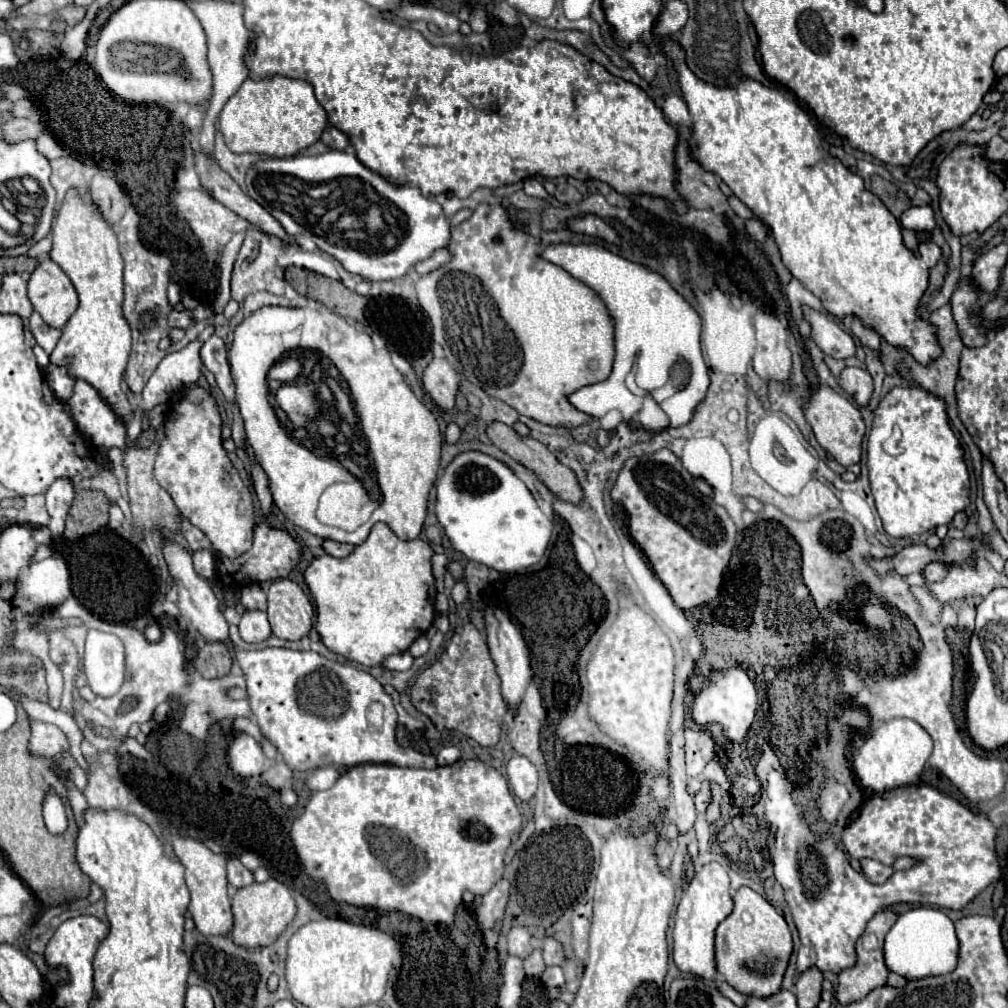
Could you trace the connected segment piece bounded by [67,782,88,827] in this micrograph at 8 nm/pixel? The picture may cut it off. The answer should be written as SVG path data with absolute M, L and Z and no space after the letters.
M69 782L69 803L74 812L74 817L79 827L84 825L83 814L88 808L87 800L81 796L81 792L77 792L77 788Z

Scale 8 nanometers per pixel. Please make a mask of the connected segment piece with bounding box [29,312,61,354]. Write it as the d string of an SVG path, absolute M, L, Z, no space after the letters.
M33 312L31 318L29 318L29 330L33 332L37 344L39 344L47 354L53 352L53 348L57 346L59 338L61 338L61 330L59 330L59 328L53 328L53 326L47 326L37 312Z

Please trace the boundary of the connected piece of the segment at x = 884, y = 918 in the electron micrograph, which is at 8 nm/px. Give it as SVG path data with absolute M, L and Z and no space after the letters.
M881 910L877 912L865 932L861 934L861 938L857 940L855 944L855 952L857 952L857 962L851 966L851 968L845 968L837 974L837 988L835 988L835 998L841 1006L847 1006L851 1002L857 1002L861 998L865 998L871 990L879 988L879 986L885 986L887 984L887 978L889 978L889 968L885 964L885 958L883 958L883 940L885 940L885 934L889 932L889 926L893 926L893 922L897 920L897 914L893 910Z

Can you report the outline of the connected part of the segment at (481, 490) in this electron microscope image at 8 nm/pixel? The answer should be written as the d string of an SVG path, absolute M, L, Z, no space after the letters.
M483 452L459 454L443 472L437 486L437 520L455 550L467 560L487 564L499 572L515 572L541 560L553 522L541 512L525 482L503 462Z

